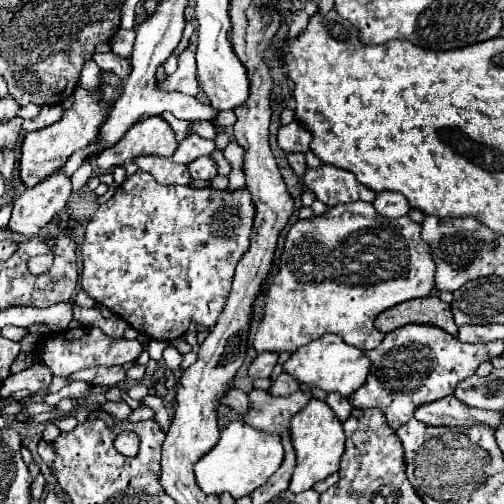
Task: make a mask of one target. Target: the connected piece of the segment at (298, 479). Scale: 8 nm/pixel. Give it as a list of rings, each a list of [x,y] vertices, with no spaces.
[[[314,397],[308,401],[308,405],[302,411],[298,411],[292,417],[290,431],[292,431],[292,445],[296,449],[298,463],[288,489],[292,493],[302,493],[306,489],[312,489],[316,481],[322,481],[340,469],[340,457],[344,453],[346,435],[344,435],[342,423],[338,421],[338,415],[330,409],[330,405]]]

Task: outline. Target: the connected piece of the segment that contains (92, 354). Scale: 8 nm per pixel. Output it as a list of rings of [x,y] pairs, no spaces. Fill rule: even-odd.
[[[82,327],[82,329],[70,329],[64,335],[48,335],[42,339],[44,351],[42,351],[42,361],[44,365],[52,371],[56,377],[70,377],[74,371],[96,367],[96,365],[126,365],[130,361],[136,361],[138,355],[142,353],[142,345],[138,341],[128,341],[128,339],[112,339],[104,335],[96,327]]]

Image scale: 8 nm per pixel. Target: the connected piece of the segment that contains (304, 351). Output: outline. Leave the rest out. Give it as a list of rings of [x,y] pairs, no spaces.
[[[324,335],[292,353],[290,359],[284,363],[284,371],[306,385],[314,385],[324,391],[336,391],[344,397],[350,397],[350,393],[354,393],[366,383],[366,377],[370,373],[370,359],[360,349],[346,345],[342,337]]]

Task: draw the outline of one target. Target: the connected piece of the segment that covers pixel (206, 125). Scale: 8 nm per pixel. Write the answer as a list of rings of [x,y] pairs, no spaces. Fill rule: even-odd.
[[[192,121],[194,133],[204,137],[204,139],[214,139],[216,137],[216,127],[212,121]]]

